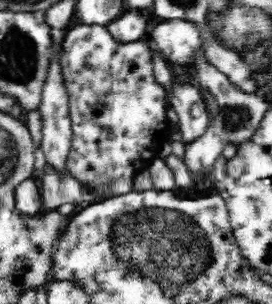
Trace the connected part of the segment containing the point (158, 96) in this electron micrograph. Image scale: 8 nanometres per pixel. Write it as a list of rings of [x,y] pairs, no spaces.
[[[75,22],[67,31],[61,51],[61,66],[70,97],[69,116],[73,135],[66,169],[72,178],[80,181],[86,192],[86,201],[134,192],[134,177],[143,169],[148,169],[176,128],[166,113],[166,95],[170,92],[156,82],[154,76],[152,47],[144,39],[122,43],[115,39],[107,26],[89,26]]]

